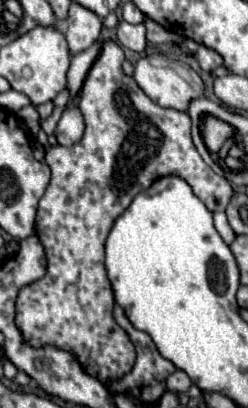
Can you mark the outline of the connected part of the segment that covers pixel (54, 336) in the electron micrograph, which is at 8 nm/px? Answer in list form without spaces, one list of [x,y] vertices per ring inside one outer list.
[[[104,40],[100,54],[80,90],[78,108],[82,110],[86,120],[86,132],[82,140],[70,148],[50,146],[46,150],[46,164],[52,170],[52,178],[44,196],[40,198],[34,230],[44,246],[48,268],[44,278],[20,288],[16,298],[16,326],[20,328],[20,334],[24,336],[28,346],[40,348],[50,344],[60,350],[72,352],[84,372],[100,380],[102,384],[108,384],[110,380],[120,380],[132,370],[136,360],[134,344],[112,318],[114,294],[104,270],[104,242],[114,220],[130,206],[132,198],[138,192],[150,188],[156,178],[168,174],[178,174],[180,178],[184,178],[210,212],[226,210],[232,198],[230,182],[218,176],[198,154],[190,138],[190,116],[186,112],[154,104],[138,88],[136,80],[122,72],[122,62],[122,48],[114,40]]]

